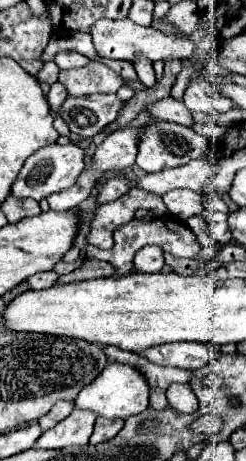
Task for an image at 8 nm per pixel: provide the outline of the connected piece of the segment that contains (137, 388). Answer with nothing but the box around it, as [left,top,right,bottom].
[75,363,151,419]

